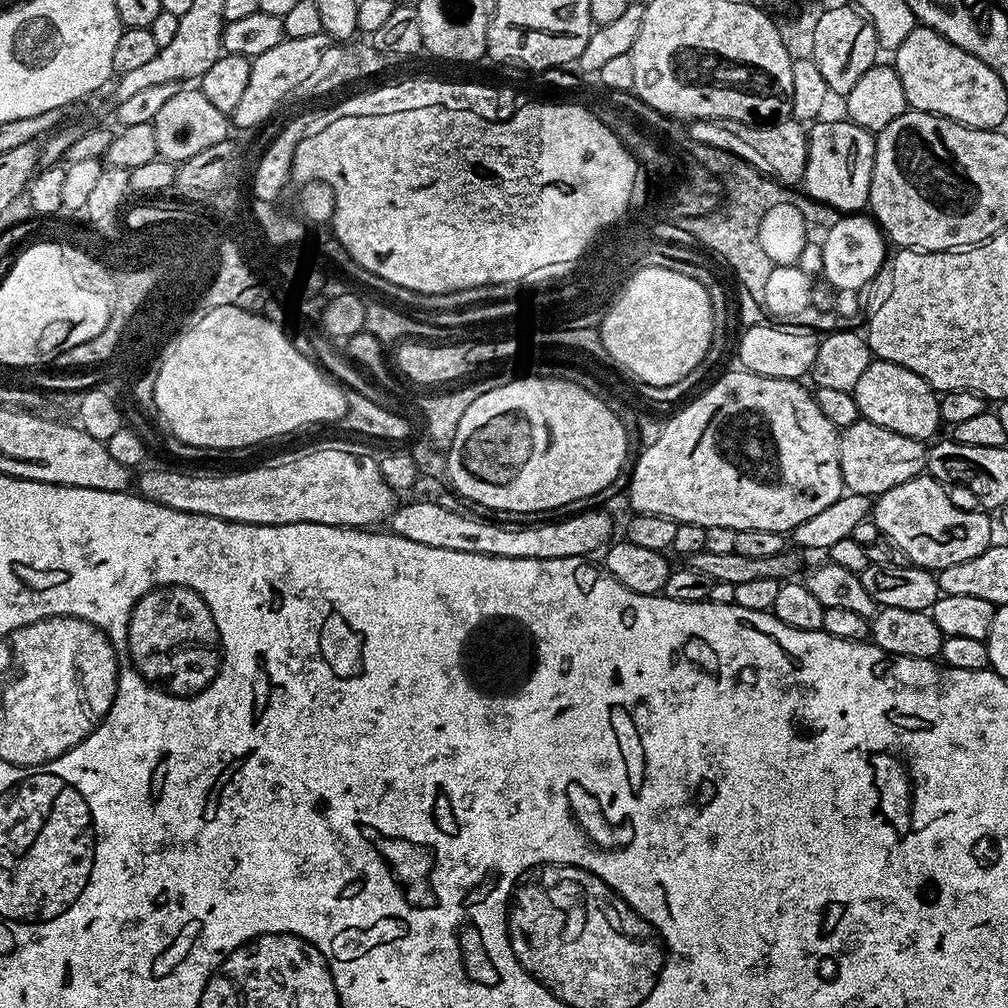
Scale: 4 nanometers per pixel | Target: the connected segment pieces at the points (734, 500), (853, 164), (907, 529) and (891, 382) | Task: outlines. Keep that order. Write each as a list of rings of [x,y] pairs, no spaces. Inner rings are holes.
[[[739,371],[728,372],[721,380],[713,379],[699,395],[689,399],[681,412],[674,413],[665,422],[656,441],[635,458],[636,469],[628,484],[628,504],[633,513],[665,516],[677,524],[703,528],[726,526],[736,533],[774,530],[788,534],[802,526],[806,518],[814,518],[814,514],[826,510],[830,502],[845,495],[840,465],[840,432],[830,418],[822,414],[815,395],[807,392],[800,380]]]
[[[847,118],[828,119],[813,123],[808,132],[808,157],[802,188],[817,205],[832,210],[837,208],[840,214],[856,214],[870,204],[868,195],[876,165],[876,141],[873,133]]]
[[[921,474],[875,497],[872,506],[871,519],[886,534],[889,545],[902,550],[905,561],[918,568],[939,570],[954,566],[954,562],[966,562],[966,558],[978,558],[994,540],[993,517],[991,520],[988,517],[991,515],[984,510],[971,512],[968,508],[959,508],[944,488],[947,487],[941,481]]]
[[[873,359],[872,363],[866,366],[862,378],[858,378],[854,395],[863,419],[906,438],[928,442],[937,435],[935,432],[942,428],[940,396],[936,389],[930,387],[926,378],[914,374],[914,370],[906,370],[906,366],[898,366],[889,360]]]

